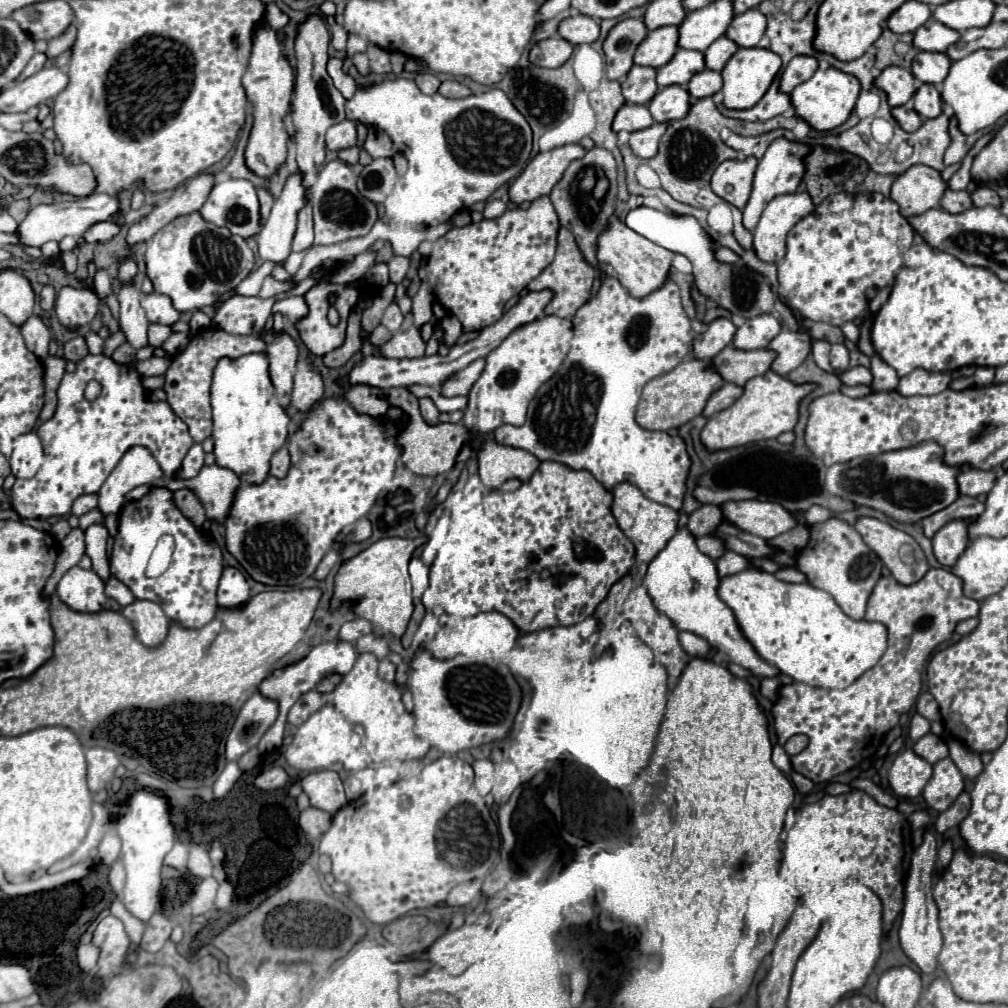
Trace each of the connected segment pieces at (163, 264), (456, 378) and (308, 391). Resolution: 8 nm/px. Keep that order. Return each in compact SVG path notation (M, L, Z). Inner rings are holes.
M198 212L172 220L158 234L154 234L152 240L148 240L146 274L152 280L154 290L158 294L172 298L172 306L176 306L178 312L194 312L214 304L220 294L236 288L250 274L252 268L254 268L254 252L250 250L248 242L240 236L234 236L228 228L218 228L212 222L206 222Z
M480 358L472 364L468 364L464 370L460 370L460 374L452 374L452 378L448 378L448 382L444 382L444 386L440 386L440 394L444 394L444 396L468 394L482 370L484 370L484 360Z
M300 360L294 374L292 406L298 412L308 412L318 400L322 400L322 394L324 394L324 384L320 374L312 366L308 366L306 360Z

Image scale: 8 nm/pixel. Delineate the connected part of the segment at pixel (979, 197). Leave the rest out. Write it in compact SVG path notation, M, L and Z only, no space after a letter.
M982 186L982 188L976 188L972 194L970 194L970 198L972 198L972 204L974 206L1000 206L1002 204L1002 198L994 192L994 190L990 190L990 188L986 188L986 186Z

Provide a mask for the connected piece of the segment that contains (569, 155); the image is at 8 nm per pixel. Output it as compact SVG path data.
M578 144L558 146L548 152L536 154L522 174L512 182L508 196L516 205L532 202L541 196L549 195L556 182L562 178L568 164L576 158L584 156L584 148Z

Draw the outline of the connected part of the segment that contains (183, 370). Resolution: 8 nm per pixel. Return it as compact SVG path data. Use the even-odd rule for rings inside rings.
M206 328L194 334L188 346L176 354L164 374L164 392L174 414L188 426L194 442L202 442L212 434L212 408L210 408L210 384L212 372L220 358L240 358L244 354L260 354L266 344L258 336L234 336L220 328Z

